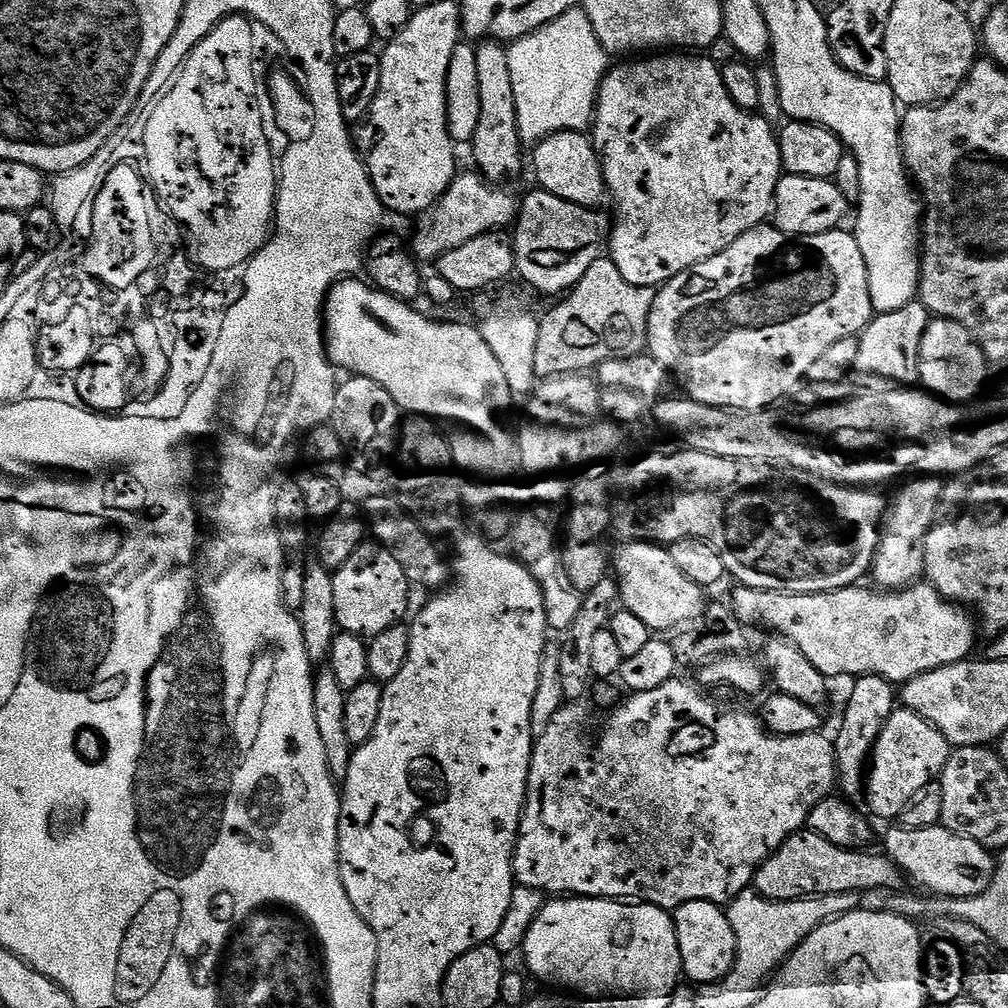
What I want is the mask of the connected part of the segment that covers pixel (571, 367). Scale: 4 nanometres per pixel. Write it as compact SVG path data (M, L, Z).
M611 258L596 260L582 274L582 278L563 297L561 304L556 304L545 316L539 317L538 346L534 349L534 366L541 377L548 378L553 374L580 372L589 364L595 365L602 360L619 356L639 356L648 347L648 318L650 306L654 302L656 292L651 288L634 286L618 274L618 266L614 266Z

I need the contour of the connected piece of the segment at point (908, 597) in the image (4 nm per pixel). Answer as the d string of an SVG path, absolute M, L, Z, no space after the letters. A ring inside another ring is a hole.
M917 582L899 590L864 587L839 588L833 592L767 592L761 588L740 586L732 596L730 607L736 619L745 626L765 624L773 628L777 637L794 644L799 652L810 658L810 662L823 676L829 678L881 676L883 680L891 680L893 685L900 686L918 674L957 664L959 660L969 659L973 655L977 628L973 617L963 607L945 600L931 584Z

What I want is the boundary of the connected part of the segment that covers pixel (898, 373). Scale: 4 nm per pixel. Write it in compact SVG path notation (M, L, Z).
M913 302L902 310L881 312L873 315L872 321L860 333L855 371L864 376L877 376L880 380L893 380L896 386L912 386L918 380L920 342L928 328L930 313L923 304Z

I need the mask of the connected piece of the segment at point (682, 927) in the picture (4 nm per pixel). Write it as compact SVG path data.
M686 902L681 908L675 909L676 933L678 934L678 950L682 954L683 975L693 980L696 986L718 984L724 977L729 976L732 967L736 965L736 939L734 926L730 926L727 911L721 905L710 902Z

